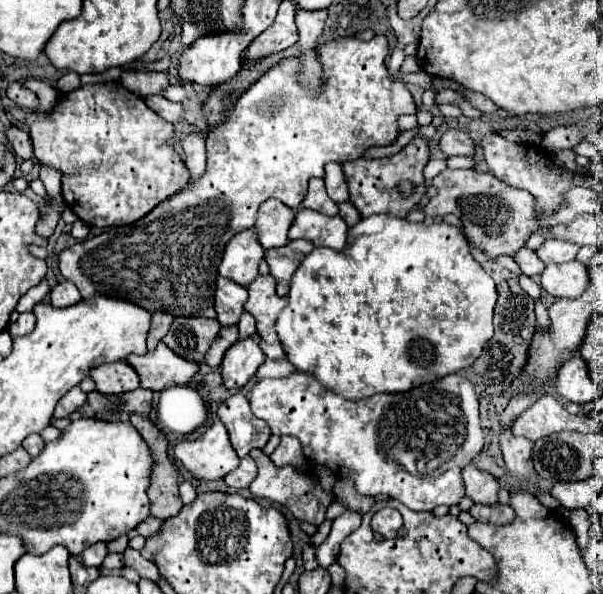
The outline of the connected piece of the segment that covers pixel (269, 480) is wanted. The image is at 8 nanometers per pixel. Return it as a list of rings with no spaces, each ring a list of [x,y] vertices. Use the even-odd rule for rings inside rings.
[[[253,450],[251,456],[255,460],[259,460],[259,476],[249,486],[253,496],[269,498],[273,502],[279,502],[279,504],[291,508],[291,512],[297,520],[303,520],[303,522],[309,522],[315,526],[319,526],[325,520],[327,506],[333,502],[333,494],[327,494],[317,480],[311,480],[305,472],[299,472],[295,466],[275,466],[271,462],[271,458],[263,454],[263,450]]]

